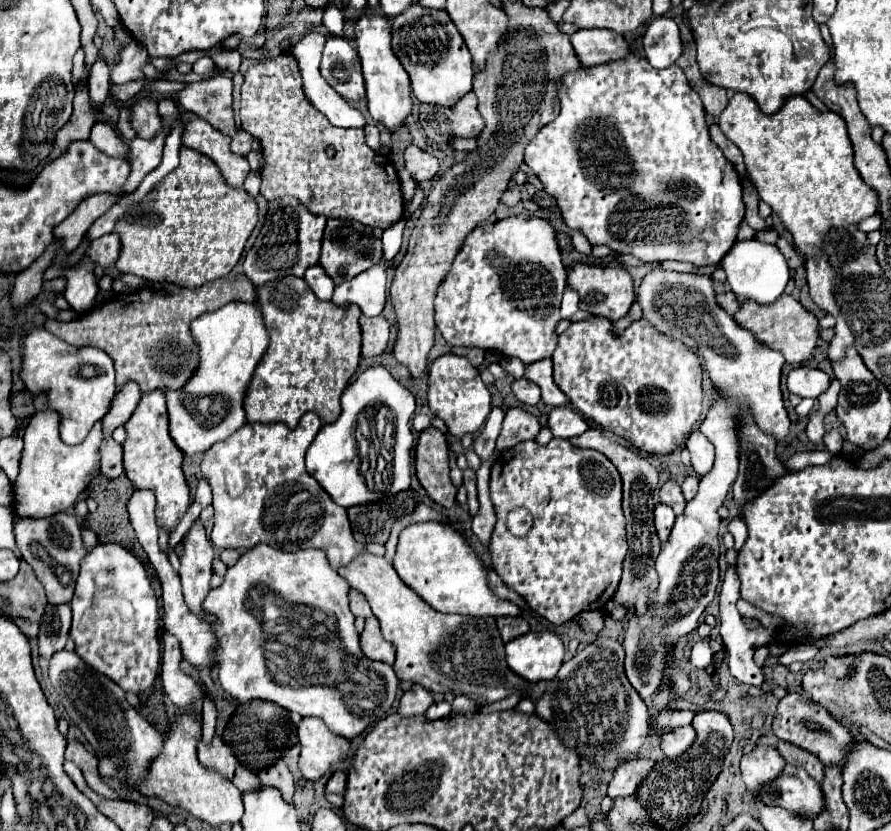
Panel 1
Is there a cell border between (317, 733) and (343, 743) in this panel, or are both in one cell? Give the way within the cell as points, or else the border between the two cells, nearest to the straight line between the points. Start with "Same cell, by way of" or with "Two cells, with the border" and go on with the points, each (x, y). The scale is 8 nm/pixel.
Same cell, by way of (330, 738)

